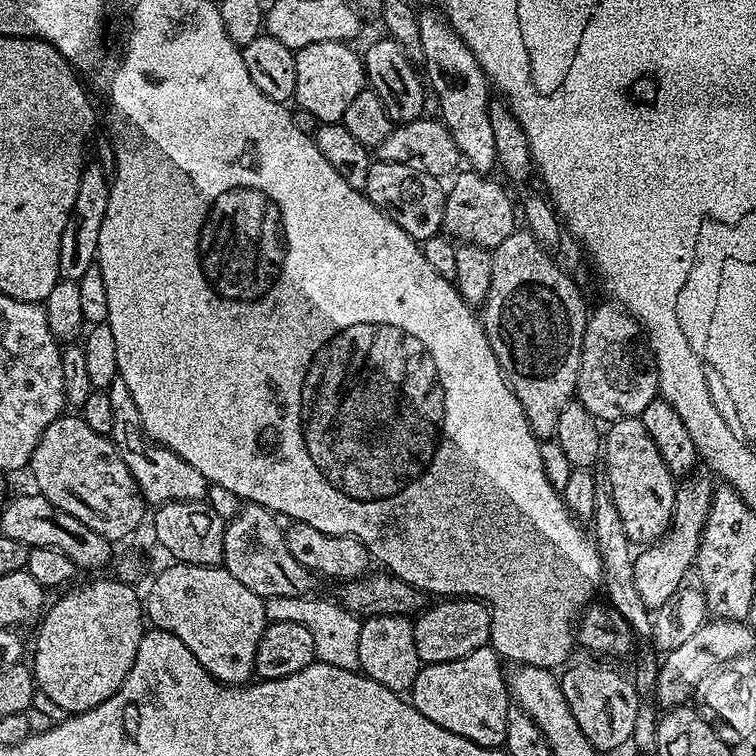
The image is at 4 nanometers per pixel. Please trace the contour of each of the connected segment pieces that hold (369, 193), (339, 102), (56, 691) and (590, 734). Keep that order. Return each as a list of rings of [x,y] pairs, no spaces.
[[[377,159],[366,174],[365,196],[378,210],[382,210],[389,220],[406,230],[410,238],[422,242],[431,236],[441,235],[444,226],[444,198],[446,188],[437,177],[402,162],[388,162]]]
[[[332,41],[310,43],[295,51],[297,81],[294,100],[299,109],[314,114],[319,123],[339,123],[344,117],[346,107],[350,106],[355,95],[366,86],[363,59],[351,48],[351,45],[343,41]]]
[[[111,578],[111,579],[112,580],[92,580],[89,582],[89,584],[82,585],[81,588],[73,587],[71,590],[68,590],[68,591],[73,590],[73,592],[65,591],[63,593],[63,595],[65,594],[65,596],[62,597],[61,600],[58,601],[57,604],[53,606],[53,608],[51,605],[51,607],[49,607],[47,611],[43,613],[42,619],[39,621],[38,627],[40,627],[40,633],[38,633],[36,636],[36,664],[34,663],[34,679],[36,682],[39,695],[41,697],[45,696],[45,698],[48,699],[50,703],[57,704],[57,706],[60,707],[62,710],[61,713],[75,714],[78,712],[85,712],[86,710],[90,710],[94,706],[98,706],[102,702],[106,702],[106,698],[110,698],[122,686],[122,682],[126,678],[126,674],[130,674],[130,666],[134,666],[134,658],[138,654],[138,646],[142,642],[142,638],[144,637],[144,633],[146,631],[146,613],[144,611],[144,606],[142,603],[142,596],[141,596],[141,593],[138,594],[135,592],[137,589],[133,587],[133,585],[125,584],[124,581],[119,578]]]
[[[576,664],[567,668],[563,669],[564,676],[559,677],[562,694],[574,721],[578,722],[579,729],[586,734],[597,753],[612,752],[624,743],[627,745],[634,734],[634,720],[639,706],[639,694],[633,681],[604,664]]]

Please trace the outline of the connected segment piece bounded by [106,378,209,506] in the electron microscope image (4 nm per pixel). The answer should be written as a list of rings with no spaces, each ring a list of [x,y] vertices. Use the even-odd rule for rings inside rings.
[[[118,378],[106,391],[110,398],[110,406],[114,410],[114,426],[110,439],[116,445],[118,454],[122,454],[122,462],[126,462],[130,474],[134,474],[134,482],[140,488],[145,501],[152,506],[203,501],[208,494],[208,480],[202,478],[202,474],[198,474],[198,470],[194,470],[190,462],[178,458],[178,454],[160,447],[145,436],[140,426],[138,406],[134,406],[134,398],[130,398],[126,382]]]

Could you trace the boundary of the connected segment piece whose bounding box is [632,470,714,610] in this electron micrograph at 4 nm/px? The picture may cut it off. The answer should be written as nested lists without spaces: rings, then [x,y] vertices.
[[[693,471],[679,481],[674,498],[672,521],[667,532],[660,539],[641,547],[635,553],[632,585],[634,590],[638,590],[639,597],[649,610],[661,608],[663,604],[670,602],[672,595],[687,581],[684,579],[687,578],[688,571],[690,573],[693,571],[702,532],[710,514],[714,487],[713,477],[707,471],[704,471],[705,473],[700,471]]]

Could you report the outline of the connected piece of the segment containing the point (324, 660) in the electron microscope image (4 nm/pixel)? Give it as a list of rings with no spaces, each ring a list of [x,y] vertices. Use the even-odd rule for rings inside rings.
[[[317,594],[306,596],[270,596],[265,599],[266,614],[269,621],[298,622],[310,630],[314,638],[314,650],[319,663],[338,666],[338,670],[357,671],[358,662],[358,634],[362,623],[361,617],[355,616],[350,609],[335,599],[322,600]]]

